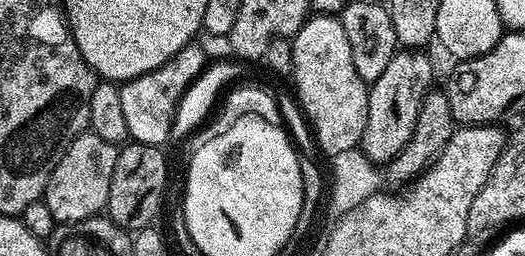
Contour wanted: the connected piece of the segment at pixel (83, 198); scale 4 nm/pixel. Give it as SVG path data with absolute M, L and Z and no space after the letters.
M91 130L75 137L45 187L43 199L47 210L51 210L51 218L55 218L58 224L74 224L77 220L98 215L108 202L118 151L118 145L103 142L103 138Z

